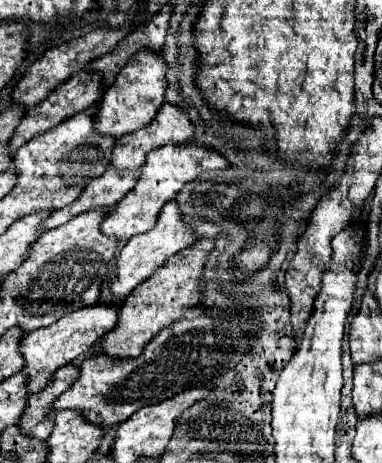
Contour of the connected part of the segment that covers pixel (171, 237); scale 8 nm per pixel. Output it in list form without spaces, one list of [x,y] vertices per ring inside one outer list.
[[[169,201],[161,213],[157,215],[157,225],[147,231],[147,233],[141,233],[141,235],[135,235],[127,241],[127,245],[119,251],[119,259],[115,263],[117,267],[117,275],[115,279],[111,281],[109,289],[111,289],[111,295],[115,299],[123,299],[127,297],[139,283],[143,283],[151,273],[153,269],[157,269],[159,265],[163,265],[171,255],[175,255],[177,251],[189,247],[191,243],[195,241],[193,237],[193,231],[181,221],[181,211],[179,211],[179,205],[175,201]]]

